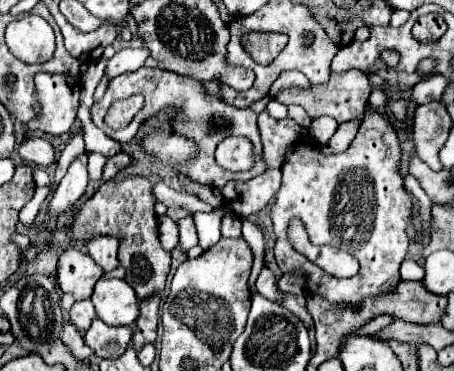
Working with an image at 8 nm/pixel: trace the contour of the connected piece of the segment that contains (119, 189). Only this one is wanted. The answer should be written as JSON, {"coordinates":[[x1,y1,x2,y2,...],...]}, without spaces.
{"coordinates":[[128,177,124,181,114,179,104,183,82,207,74,211,75,220,71,224,73,235,70,237,70,241,88,243,90,239,100,237,100,235,112,235,120,241,118,261,126,269,126,283,132,285,138,299,146,299,146,297,154,295,156,291,162,291,168,271,170,271,170,253,162,249,160,239,158,239,158,217,154,211,154,203,156,203,156,199,152,193,152,183,148,179,144,179,144,177]]}

